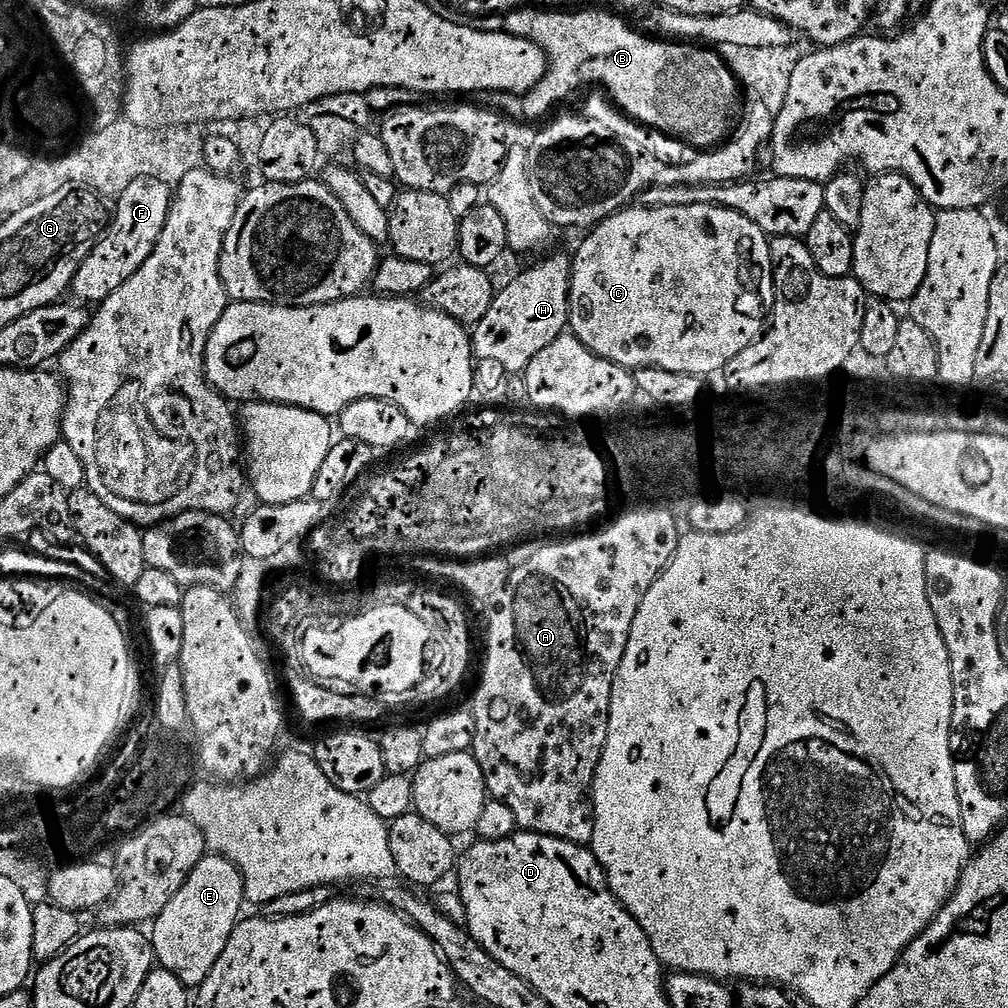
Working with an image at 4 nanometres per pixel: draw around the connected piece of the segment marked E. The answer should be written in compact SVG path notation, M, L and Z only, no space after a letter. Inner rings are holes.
M205 855L178 894L151 921L150 939L159 967L170 970L186 986L199 986L214 970L222 950L226 950L226 942L230 942L230 934L242 916L240 907L245 904L244 879L237 868L225 856Z

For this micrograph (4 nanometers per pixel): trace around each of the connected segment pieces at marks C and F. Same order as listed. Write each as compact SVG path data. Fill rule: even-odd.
M691 204L690 206L670 206L669 208L646 208L643 206L628 206L614 215L608 217L598 225L595 225L587 233L588 236L580 244L576 256L571 257L572 261L572 281L570 282L570 290L568 291L568 323L570 325L571 335L577 336L584 345L593 352L594 355L609 360L615 364L622 365L623 368L629 370L659 370L662 372L677 372L678 374L690 374L691 376L702 376L711 378L712 375L723 373L724 368L730 362L730 358L734 358L738 354L742 354L742 350L746 350L746 346L750 346L754 341L759 340L766 331L766 325L770 320L770 313L773 304L776 302L776 282L774 279L774 269L772 267L772 245L769 237L764 232L754 226L754 222L750 222L750 218L746 218L742 214L738 214L729 208L718 208L714 204Z
M158 177L137 178L126 189L118 192L114 200L116 208L114 204L114 211L111 213L110 223L104 235L97 240L92 248L92 253L80 263L80 268L76 271L76 277L72 280L70 292L71 295L77 296L75 297L77 301L87 302L86 300L93 300L93 302L99 302L104 300L110 294L114 294L114 290L118 290L118 286L122 286L122 282L130 279L142 266L142 262L146 262L146 258L150 258L156 240L161 236L162 227L169 216L169 206L172 205L173 195L171 185L166 184Z

